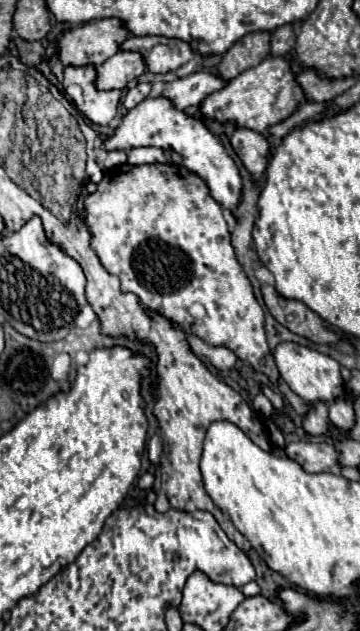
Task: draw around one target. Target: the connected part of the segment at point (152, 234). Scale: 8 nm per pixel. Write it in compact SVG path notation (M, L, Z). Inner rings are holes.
M123 164L109 170L97 184L97 190L85 196L83 210L83 224L87 224L91 232L91 248L103 268L121 280L123 292L133 292L145 308L169 318L187 334L205 340L209 346L233 350L237 358L247 360L255 370L267 374L267 378L277 384L279 370L265 340L263 308L255 300L253 288L235 258L221 206L211 198L207 184L197 174L175 164ZM193 304L203 304L203 318L189 314Z

